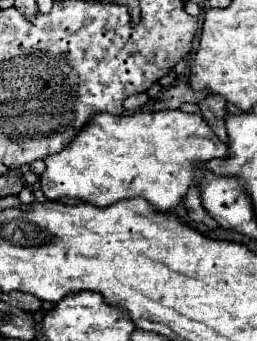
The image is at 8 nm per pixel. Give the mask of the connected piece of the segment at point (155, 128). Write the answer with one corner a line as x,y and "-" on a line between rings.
158,110
140,114
114,116
108,112
94,114
88,124
58,152
44,158
44,172
40,174
40,188
48,200
60,200
62,196
80,198
94,206
110,206
118,200
142,196
158,210
168,212
186,196
188,188
196,184
194,178
202,174
202,164
212,158
224,158
226,144
210,130
198,114
184,114
180,110

